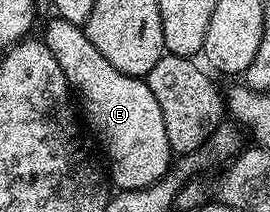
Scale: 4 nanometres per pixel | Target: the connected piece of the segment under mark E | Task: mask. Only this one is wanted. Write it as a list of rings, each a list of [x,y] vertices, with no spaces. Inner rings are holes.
[[[57,17],[51,18],[52,21],[46,27],[46,36],[44,36],[44,42],[46,48],[52,53],[52,57],[56,57],[56,61],[60,61],[60,69],[64,73],[66,82],[70,84],[71,88],[87,103],[86,107],[86,119],[84,115],[84,123],[94,130],[96,138],[102,142],[102,151],[106,154],[106,159],[110,162],[108,165],[108,178],[109,182],[113,184],[118,191],[131,191],[132,189],[142,189],[148,185],[152,185],[156,180],[161,179],[172,166],[172,152],[168,145],[168,133],[164,129],[164,117],[160,113],[160,105],[156,105],[156,97],[152,97],[152,89],[148,89],[145,78],[135,77],[133,75],[125,75],[120,73],[120,69],[116,69],[116,65],[112,65],[112,61],[108,61],[108,57],[104,57],[104,53],[100,53],[100,49],[96,49],[96,45],[92,45],[92,41],[88,41],[85,30],[79,24],[72,21],[64,21]]]

